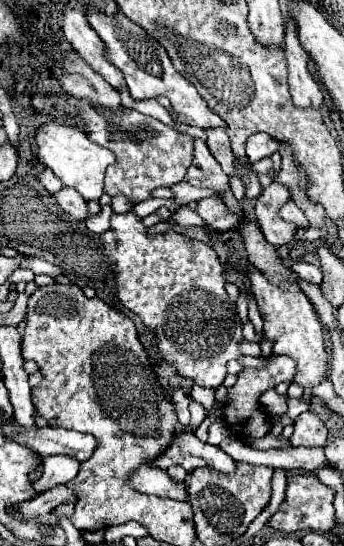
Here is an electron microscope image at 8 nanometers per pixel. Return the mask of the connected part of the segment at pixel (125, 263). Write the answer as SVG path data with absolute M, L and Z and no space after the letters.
M133 213L113 215L111 227L101 235L101 239L107 255L115 263L119 301L127 309L135 311L143 319L143 323L155 333L157 347L163 353L163 359L177 365L177 371L183 377L193 379L201 387L217 389L223 384L227 375L227 367L225 367L227 361L239 359L241 355L253 355L253 357L261 355L259 343L249 343L241 335L241 321L237 309L229 301L225 291L223 267L209 245L201 241L193 241L177 231L167 231L157 237L145 237L145 225L141 223L141 217Z

